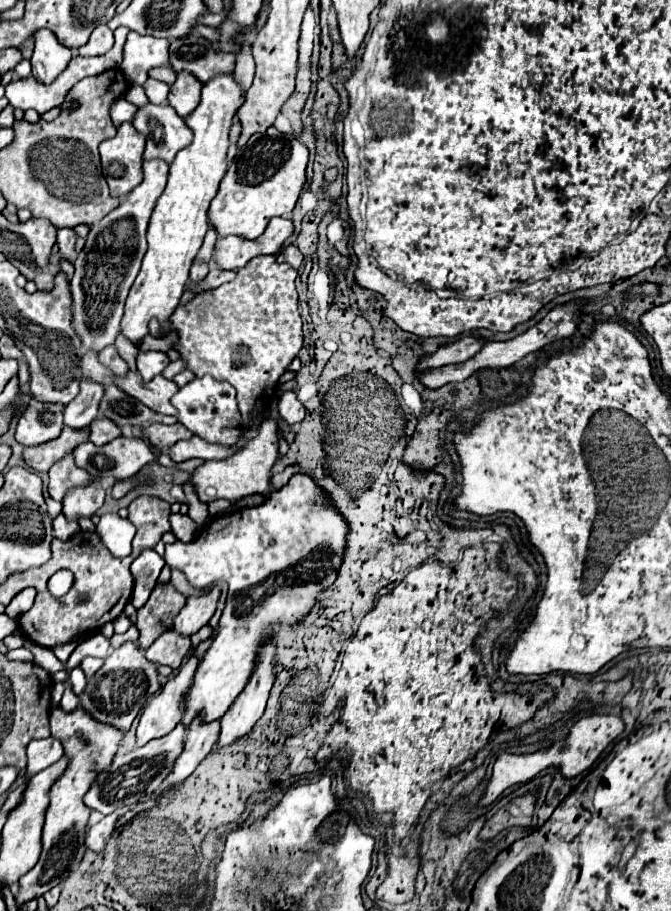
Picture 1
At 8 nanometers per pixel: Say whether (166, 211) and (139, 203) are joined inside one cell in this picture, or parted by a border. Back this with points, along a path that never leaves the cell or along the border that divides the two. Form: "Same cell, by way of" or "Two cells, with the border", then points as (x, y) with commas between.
Two cells, with the border (133, 285), (139, 274), (143, 257), (148, 249), (146, 234), (149, 221), (153, 211), (156, 209), (159, 197), (165, 192), (170, 166)

